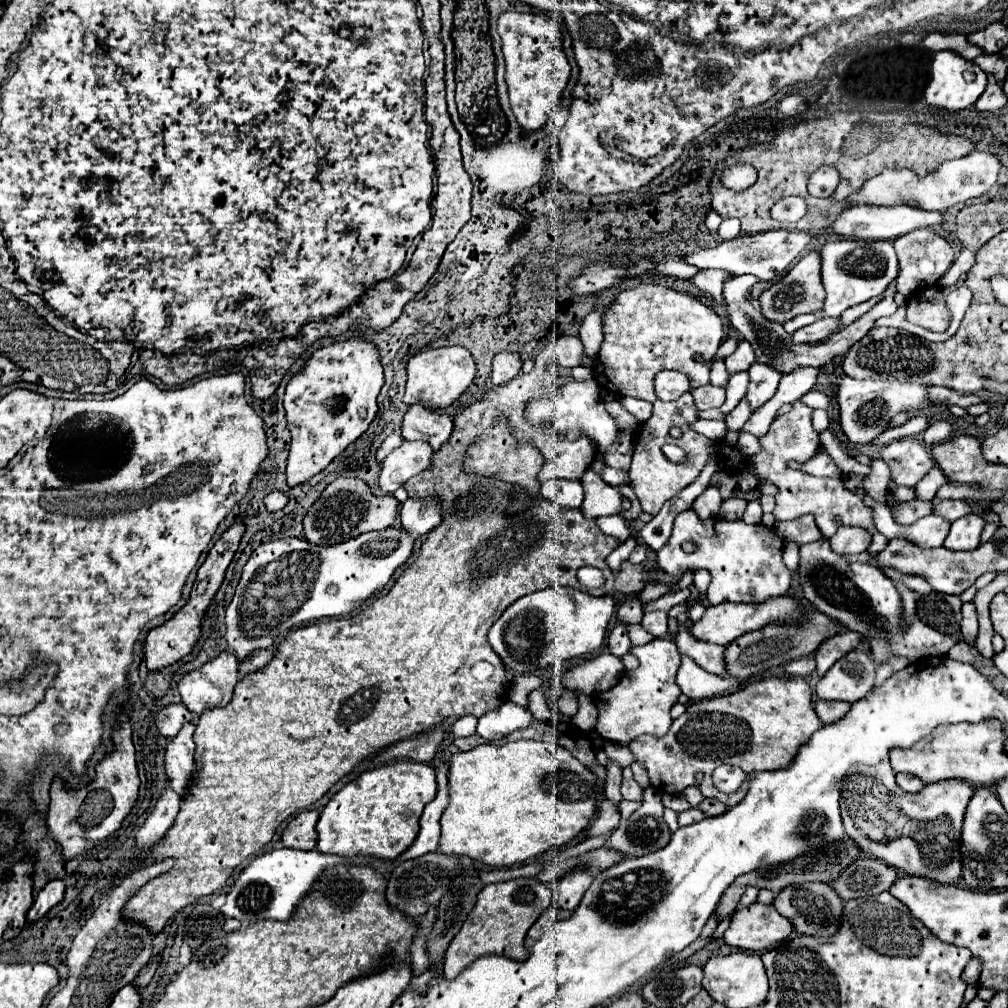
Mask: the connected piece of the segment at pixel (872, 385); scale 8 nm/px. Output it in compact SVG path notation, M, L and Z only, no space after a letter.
M844 376L838 384L838 404L840 404L840 424L848 440L854 444L870 444L886 432L888 420L896 412L918 412L928 406L938 406L928 396L928 386L918 382L882 382L882 380L854 380Z

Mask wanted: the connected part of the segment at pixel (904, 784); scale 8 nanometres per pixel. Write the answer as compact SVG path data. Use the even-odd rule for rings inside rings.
M896 774L896 782L898 782L898 786L902 788L902 790L906 790L906 792L920 792L922 788L924 788L924 784L916 778L916 776L912 776L912 774Z

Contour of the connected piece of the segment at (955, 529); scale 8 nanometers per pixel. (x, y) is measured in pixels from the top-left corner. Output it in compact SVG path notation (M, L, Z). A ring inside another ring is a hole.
M968 514L952 522L952 528L944 540L948 550L974 550L980 546L980 536L986 520L978 514Z

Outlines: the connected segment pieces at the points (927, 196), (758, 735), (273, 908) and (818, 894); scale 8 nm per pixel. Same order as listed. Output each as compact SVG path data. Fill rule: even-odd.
M970 152L968 156L946 160L938 164L936 170L928 172L928 176L916 176L910 168L884 168L878 176L868 180L860 192L848 196L848 204L876 204L876 206L900 206L912 204L914 208L928 212L946 212L960 202L968 202L972 198L984 196L996 184L1000 164L996 156L988 152Z
M790 676L790 678L764 678L760 682L752 682L746 688L734 692L734 694L726 694L726 696L714 696L714 698L706 698L700 702L690 702L686 712L676 718L672 722L672 728L668 730L666 736L656 738L656 736L640 736L636 738L632 744L628 744L630 752L634 754L636 762L642 764L648 770L650 776L650 784L664 792L664 794L678 794L682 792L686 786L696 784L696 774L700 772L704 778L700 782L700 792L706 798L716 798L720 802L724 802L728 808L736 806L748 790L748 782L744 782L734 794L724 794L718 788L714 788L712 784L712 772L718 764L732 764L732 766L740 766L746 774L754 772L754 770L776 770L776 768L784 768L788 766L788 762L794 758L796 750L800 744L804 744L808 740L808 736L818 730L822 726L820 718L816 716L814 708L812 708L812 690L808 686L808 682L800 676Z
M280 848L262 854L256 860L252 860L250 866L234 882L226 898L226 904L222 906L222 914L226 918L236 918L244 924L252 924L266 918L286 922L292 918L292 914L300 906L300 900L308 896L306 892L312 890L312 886L324 874L324 870L336 864L352 864L352 860L344 860L342 856L332 856L318 850L296 850L296 848Z
M808 882L808 884L790 884L784 888L772 902L772 906L792 922L798 934L818 934L832 936L838 930L842 916L842 900L840 896L824 882Z

